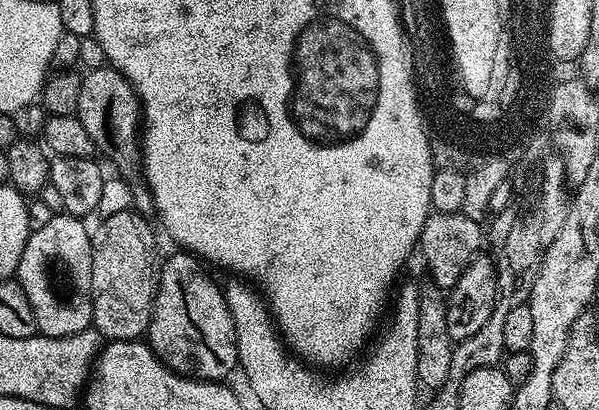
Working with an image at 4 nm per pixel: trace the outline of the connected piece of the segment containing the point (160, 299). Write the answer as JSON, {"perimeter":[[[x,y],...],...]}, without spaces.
{"perimeter":[[[177,252],[161,262],[158,289],[151,308],[150,325],[144,334],[145,340],[150,350],[175,373],[196,377],[200,381],[222,381],[233,369],[235,372],[239,368],[238,340],[236,327],[232,323],[232,311],[228,311],[223,286],[217,285],[206,274],[207,266],[192,253]]]}

